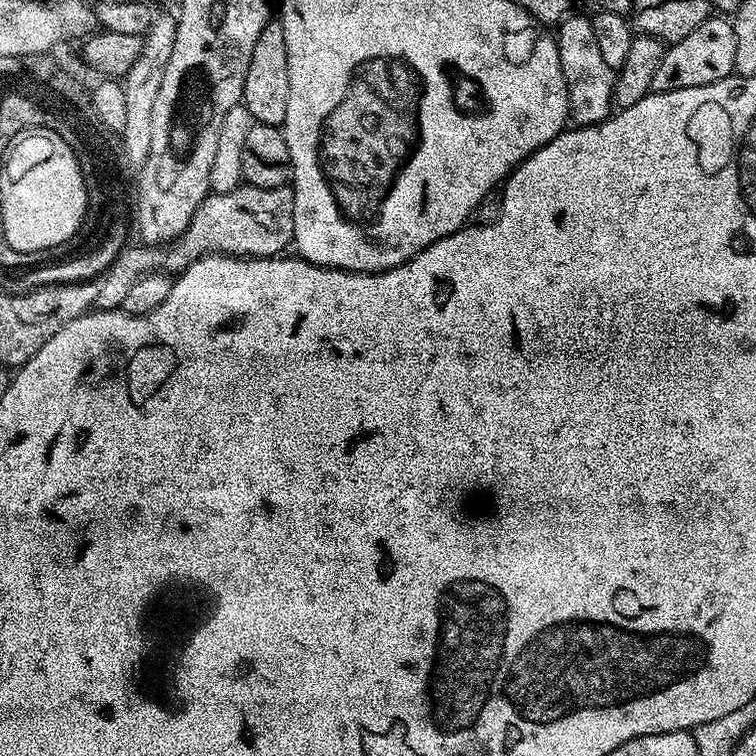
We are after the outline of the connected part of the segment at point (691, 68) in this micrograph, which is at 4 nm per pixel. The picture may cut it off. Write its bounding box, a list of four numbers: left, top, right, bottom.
[652,14,738,91]

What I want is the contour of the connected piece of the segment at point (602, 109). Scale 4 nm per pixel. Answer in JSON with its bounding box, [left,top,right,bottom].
[554,12,617,128]

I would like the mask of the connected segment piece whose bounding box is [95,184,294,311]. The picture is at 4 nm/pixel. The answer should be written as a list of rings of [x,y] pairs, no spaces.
[[[241,184],[232,191],[210,192],[198,206],[189,226],[166,245],[126,246],[101,277],[95,307],[115,311],[127,291],[146,273],[181,272],[206,255],[229,255],[260,259],[281,255],[291,245],[294,226],[293,192],[289,185],[274,188]]]

